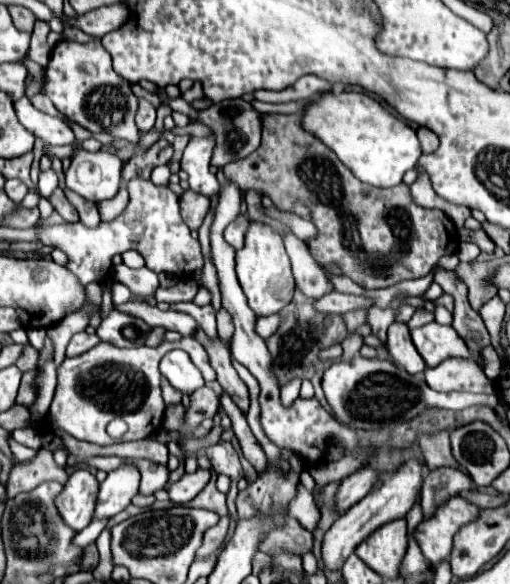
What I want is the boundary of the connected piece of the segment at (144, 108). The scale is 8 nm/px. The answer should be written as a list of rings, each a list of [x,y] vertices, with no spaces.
[[[147,100],[139,102],[139,112],[137,112],[137,128],[141,132],[149,132],[155,124],[155,106],[149,104]]]

